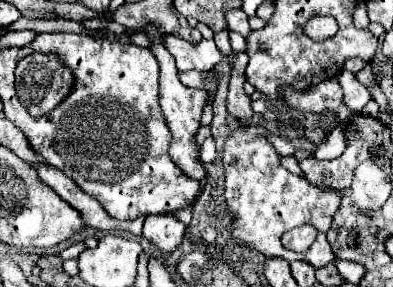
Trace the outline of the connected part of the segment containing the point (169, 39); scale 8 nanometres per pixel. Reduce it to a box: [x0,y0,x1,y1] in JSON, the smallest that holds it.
[162,35,222,71]

